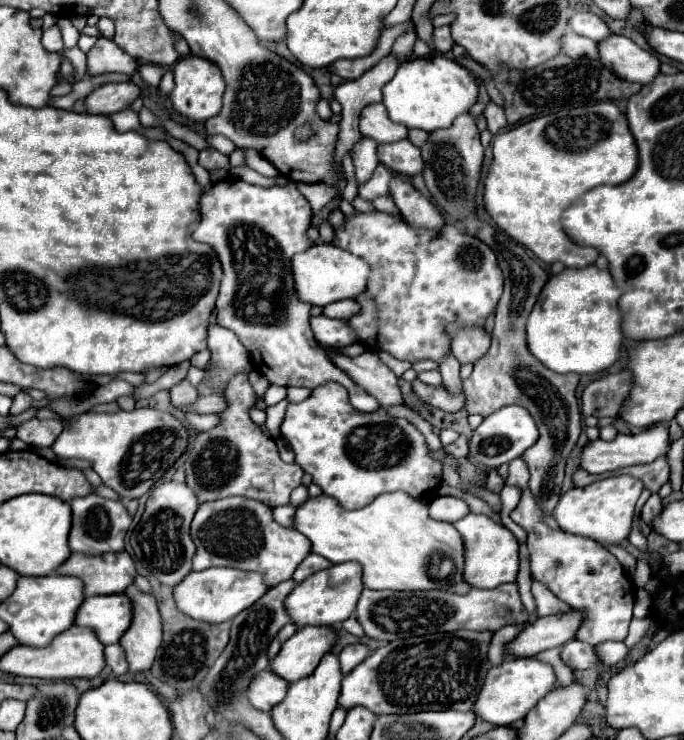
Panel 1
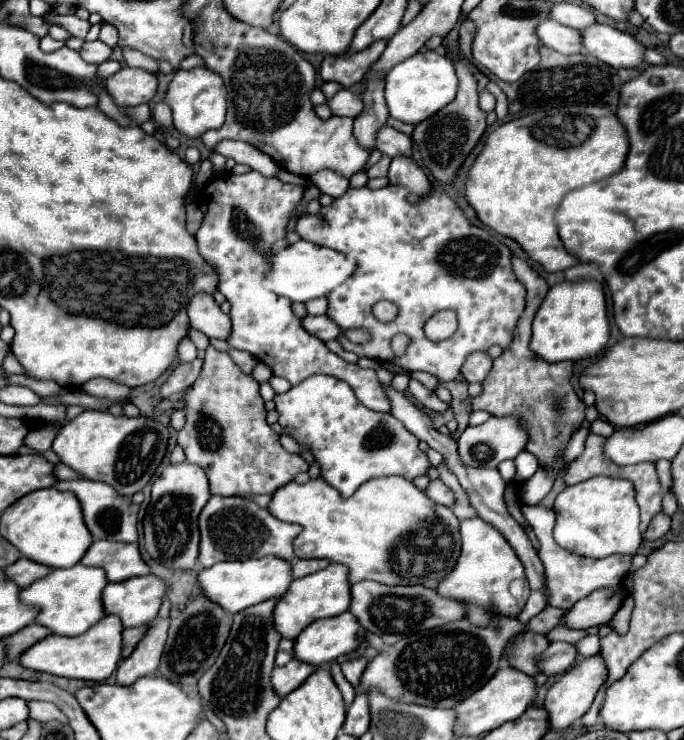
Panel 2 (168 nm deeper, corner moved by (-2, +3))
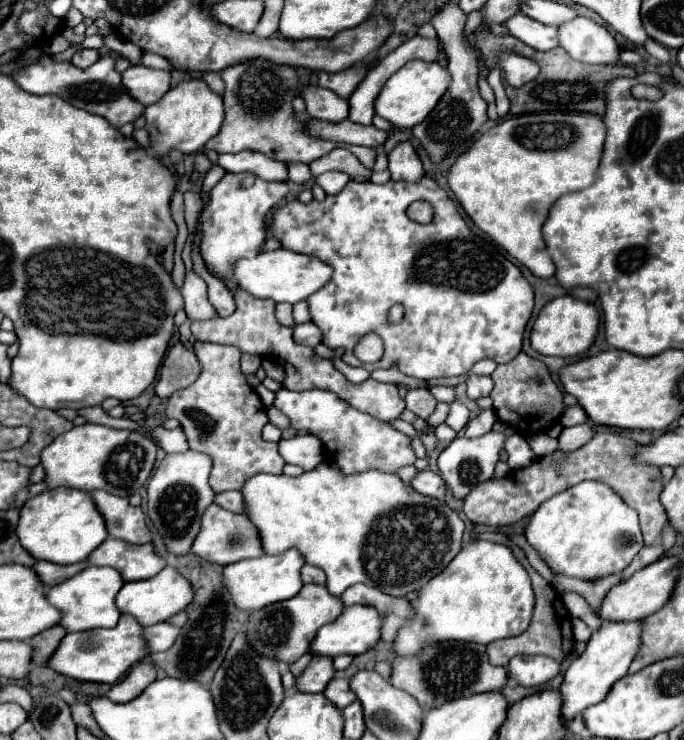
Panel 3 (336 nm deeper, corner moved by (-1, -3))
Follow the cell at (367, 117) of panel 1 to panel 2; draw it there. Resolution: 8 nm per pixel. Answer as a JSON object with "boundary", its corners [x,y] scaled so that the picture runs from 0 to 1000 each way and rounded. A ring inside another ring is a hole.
{"boundary":[[[497,119],[494,127],[477,135],[477,141],[488,157],[520,159],[529,151],[529,135],[515,122],[506,122],[506,119]]]}

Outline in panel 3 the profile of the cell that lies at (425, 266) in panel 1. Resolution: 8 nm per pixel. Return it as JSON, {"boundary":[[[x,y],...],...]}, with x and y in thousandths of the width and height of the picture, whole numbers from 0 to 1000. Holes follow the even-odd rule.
{"boundary":[[[618,238],[618,243],[610,249],[589,249],[575,243],[569,243],[566,249],[510,246],[496,262],[478,265],[472,273],[423,273],[417,281],[399,289],[396,305],[402,322],[411,324],[414,335],[466,346],[466,351],[484,357],[484,384],[478,384],[478,389],[469,389],[469,395],[461,395],[461,400],[452,400],[449,408],[455,432],[472,449],[472,465],[478,465],[481,470],[499,470],[499,484],[510,495],[548,500],[572,497],[580,492],[583,500],[595,508],[633,514],[677,508],[694,489],[706,484],[738,492],[762,476],[768,441],[779,419],[779,392],[773,381],[765,376],[762,365],[741,351],[732,335],[686,311],[662,270],[648,254],[639,251],[633,241]],[[607,270],[624,270],[633,278],[630,303],[618,305],[598,297],[592,284]],[[575,411],[589,411],[592,416],[592,427],[583,438],[566,435],[566,419]],[[537,449],[554,451],[563,462],[563,478],[548,492],[531,492],[519,484],[519,478],[510,478],[522,459]]]}

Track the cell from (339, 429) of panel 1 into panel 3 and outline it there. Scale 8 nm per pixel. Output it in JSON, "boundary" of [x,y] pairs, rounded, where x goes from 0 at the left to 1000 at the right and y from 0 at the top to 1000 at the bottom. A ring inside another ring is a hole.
{"boundary":[[[411,524],[399,543],[402,551],[408,551],[425,570],[425,578],[431,581],[449,581],[452,586],[463,589],[475,608],[481,622],[504,641],[522,641],[522,638],[539,638],[554,635],[566,641],[580,641],[592,630],[604,630],[610,616],[601,605],[601,595],[575,578],[566,570],[554,570],[545,562],[537,562],[496,541],[490,530],[478,527],[449,527],[449,530],[425,530]]]}

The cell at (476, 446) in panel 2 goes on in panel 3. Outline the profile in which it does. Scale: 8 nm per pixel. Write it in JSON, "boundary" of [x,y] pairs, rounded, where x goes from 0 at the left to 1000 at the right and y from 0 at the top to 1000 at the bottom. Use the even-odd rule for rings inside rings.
{"boundary":[[[738,578],[735,584],[712,584],[700,592],[683,592],[683,589],[668,589],[642,616],[639,627],[645,635],[645,643],[651,649],[651,654],[659,659],[665,673],[677,673],[683,670],[683,665],[689,665],[689,659],[694,659],[694,654],[703,654],[709,649],[718,646],[724,627],[730,624],[730,614],[738,605],[738,595],[750,586],[750,578]]]}

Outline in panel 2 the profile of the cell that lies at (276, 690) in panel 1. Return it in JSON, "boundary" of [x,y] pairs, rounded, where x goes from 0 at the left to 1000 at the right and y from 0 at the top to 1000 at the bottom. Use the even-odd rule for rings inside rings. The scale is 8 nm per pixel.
{"boundary":[[[424,892],[415,903],[404,900],[398,908],[398,924],[401,924],[406,941],[418,941],[427,932],[433,932],[459,905],[462,905],[462,900],[444,897],[439,892]]]}

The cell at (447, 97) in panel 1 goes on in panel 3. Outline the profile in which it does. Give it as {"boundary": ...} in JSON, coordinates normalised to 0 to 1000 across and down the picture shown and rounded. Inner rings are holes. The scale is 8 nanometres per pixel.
{"boundary":[[[601,81],[563,111],[557,127],[548,135],[551,138],[548,154],[569,162],[580,173],[604,173],[604,170],[615,168],[624,159],[624,154],[639,143],[642,132],[654,124],[656,114],[659,114],[659,103],[651,89],[645,89],[639,84]]]}

